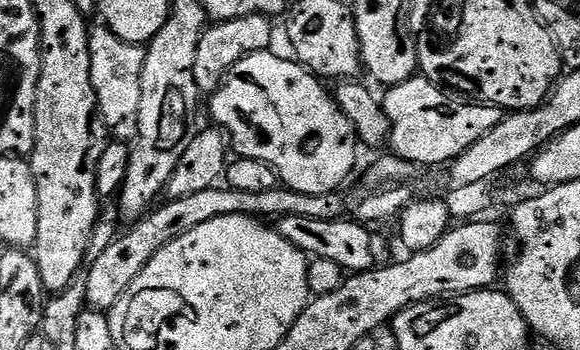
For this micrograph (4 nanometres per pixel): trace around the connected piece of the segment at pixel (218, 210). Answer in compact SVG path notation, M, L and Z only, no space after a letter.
M214 185L211 189L203 189L203 193L191 193L191 197L169 199L165 204L154 206L149 214L132 224L130 231L122 230L107 250L93 263L88 264L84 272L87 277L87 307L91 311L112 311L113 307L131 289L131 281L147 269L147 261L163 249L175 237L183 237L183 233L191 233L203 221L215 221L215 217L228 215L252 215L265 219L281 218L284 215L295 217L315 217L316 219L340 219L346 214L345 199L341 193L327 195L308 195L293 191L290 187L279 185L275 189L267 189L267 193L243 193L228 185Z

